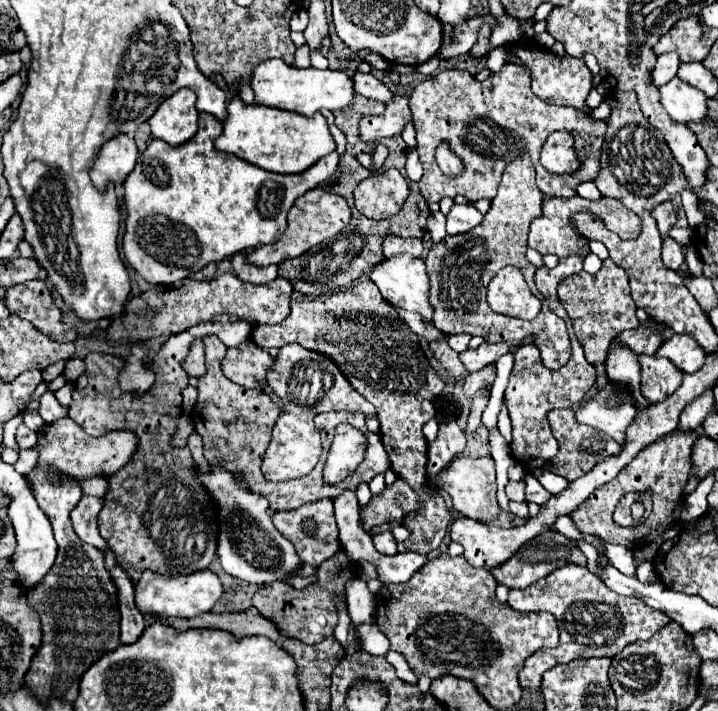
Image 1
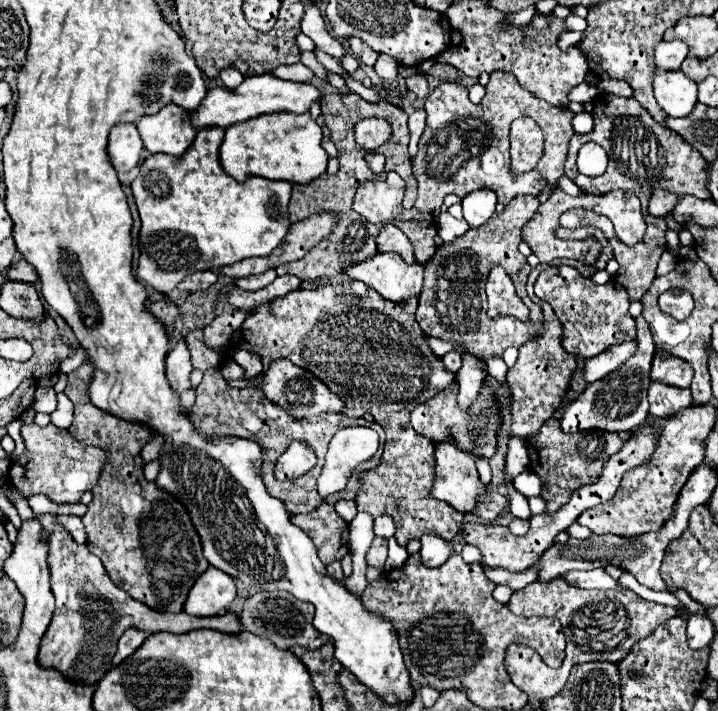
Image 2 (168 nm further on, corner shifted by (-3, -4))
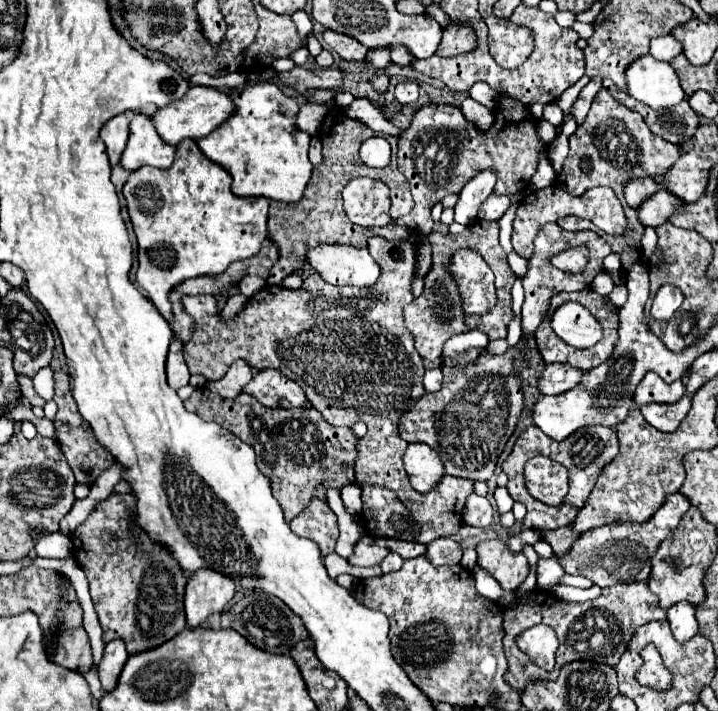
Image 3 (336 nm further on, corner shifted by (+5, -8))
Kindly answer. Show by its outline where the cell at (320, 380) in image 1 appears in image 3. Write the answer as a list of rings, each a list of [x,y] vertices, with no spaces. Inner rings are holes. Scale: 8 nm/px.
[[[274,368],[260,370],[246,384],[244,392],[252,394],[260,404],[268,408],[304,408],[308,402],[304,390]]]

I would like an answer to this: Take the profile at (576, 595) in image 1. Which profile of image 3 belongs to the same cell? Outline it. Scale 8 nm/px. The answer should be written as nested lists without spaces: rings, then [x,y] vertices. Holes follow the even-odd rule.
[[[616,584],[604,588],[600,598],[588,602],[566,602],[556,598],[552,592],[538,590],[532,600],[504,610],[506,636],[503,638],[503,647],[508,660],[508,670],[504,674],[504,680],[510,684],[510,688],[524,692],[528,682],[556,680],[560,668],[574,660],[592,660],[592,662],[614,666],[618,664],[620,656],[626,652],[628,646],[626,642],[630,642],[636,628],[662,618],[666,618],[666,612],[658,606],[658,598],[648,590],[648,584]],[[536,624],[548,624],[558,634],[560,648],[556,652],[554,672],[542,672],[542,668],[528,668],[528,656],[520,652],[514,642],[518,632],[524,632],[526,628]]]

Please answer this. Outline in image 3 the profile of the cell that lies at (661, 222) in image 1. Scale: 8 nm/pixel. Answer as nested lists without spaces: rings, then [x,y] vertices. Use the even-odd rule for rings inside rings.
[[[630,180],[630,184],[626,184],[626,188],[624,188],[624,196],[626,196],[626,202],[636,210],[656,190],[658,190],[658,184],[654,180]]]

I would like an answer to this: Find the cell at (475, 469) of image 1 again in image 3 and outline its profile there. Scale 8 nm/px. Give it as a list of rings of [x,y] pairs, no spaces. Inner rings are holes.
[[[410,444],[404,454],[404,468],[414,490],[426,494],[444,478],[444,462],[428,444]]]

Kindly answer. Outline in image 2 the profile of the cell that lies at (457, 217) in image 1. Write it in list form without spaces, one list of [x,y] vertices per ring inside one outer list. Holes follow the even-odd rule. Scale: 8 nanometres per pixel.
[[[482,188],[478,192],[470,192],[462,200],[462,208],[464,208],[464,220],[472,228],[478,228],[478,226],[482,226],[494,214],[496,192],[490,190],[490,188]]]

